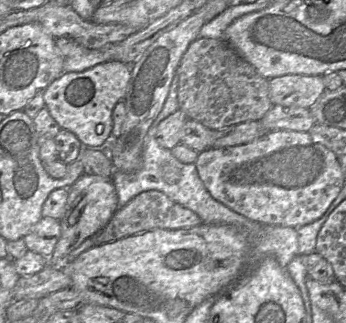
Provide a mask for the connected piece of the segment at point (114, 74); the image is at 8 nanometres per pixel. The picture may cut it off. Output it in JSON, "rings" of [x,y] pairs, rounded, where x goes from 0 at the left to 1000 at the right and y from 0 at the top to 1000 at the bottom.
{"rings":[[[312,189],[240,223],[188,223],[124,282],[130,331],[176,399],[214,415],[240,452],[280,458],[321,415],[324,347],[367,288],[376,229],[376,201],[347,189]]]}

